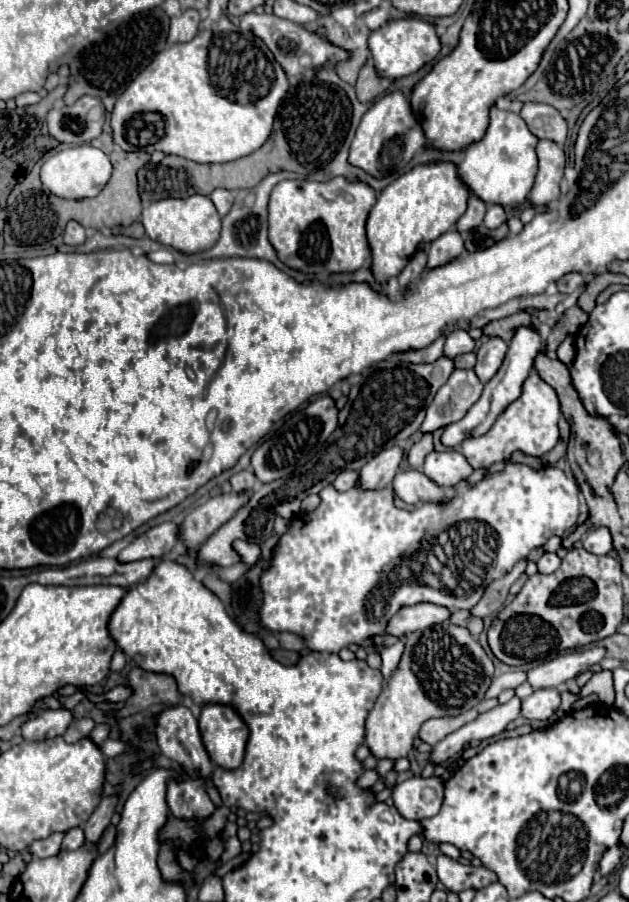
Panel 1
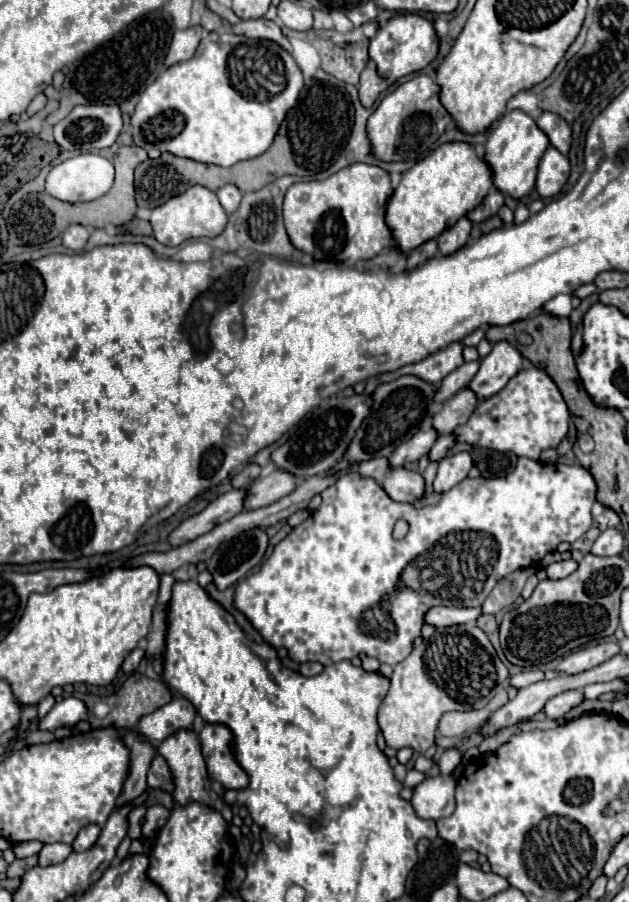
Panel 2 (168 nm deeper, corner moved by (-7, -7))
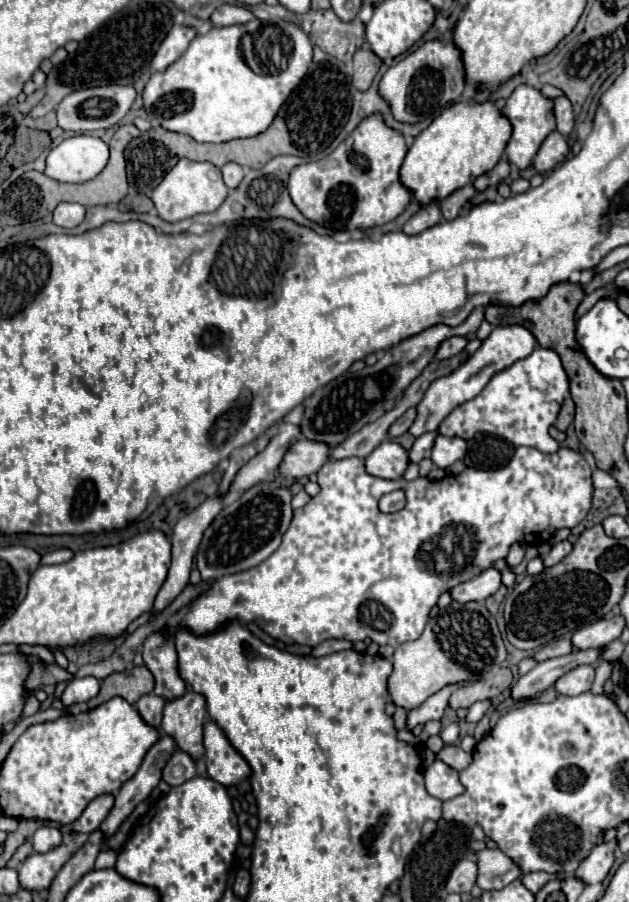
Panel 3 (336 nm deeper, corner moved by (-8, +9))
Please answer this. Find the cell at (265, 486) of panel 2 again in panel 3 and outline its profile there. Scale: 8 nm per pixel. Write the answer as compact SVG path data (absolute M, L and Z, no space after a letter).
M298 440L282 458L276 474L282 478L302 478L318 472L328 462L330 448L312 440Z

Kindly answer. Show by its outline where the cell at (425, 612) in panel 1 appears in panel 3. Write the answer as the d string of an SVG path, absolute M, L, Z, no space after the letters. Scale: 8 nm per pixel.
M496 568L484 570L482 574L478 574L476 578L458 584L450 590L452 600L456 602L484 602L488 596L492 596L498 588L500 588L500 572Z

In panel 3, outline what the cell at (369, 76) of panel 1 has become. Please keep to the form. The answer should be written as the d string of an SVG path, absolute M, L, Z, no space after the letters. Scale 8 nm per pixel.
M364 44L354 54L354 86L358 90L368 90L380 66L382 66L382 60Z

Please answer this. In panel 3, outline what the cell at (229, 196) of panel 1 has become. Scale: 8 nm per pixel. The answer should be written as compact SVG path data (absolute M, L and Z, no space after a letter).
M228 162L228 164L224 164L220 170L222 170L224 184L226 184L230 190L238 188L238 184L240 184L242 178L244 178L244 168L238 166L238 164L234 164L234 162Z

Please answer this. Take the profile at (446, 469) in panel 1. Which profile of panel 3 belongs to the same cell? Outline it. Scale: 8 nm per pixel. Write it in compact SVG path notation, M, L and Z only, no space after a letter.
M438 434L432 448L432 462L438 468L448 468L456 460L462 460L466 454L466 442L462 438L448 438Z

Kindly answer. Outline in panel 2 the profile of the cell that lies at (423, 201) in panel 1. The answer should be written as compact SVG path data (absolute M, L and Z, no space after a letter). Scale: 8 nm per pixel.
M445 142L403 174L399 186L389 198L387 224L399 248L409 254L409 248L417 248L421 240L439 236L449 224L467 216L477 204L481 204L491 188L491 168L477 154L475 146L467 142Z

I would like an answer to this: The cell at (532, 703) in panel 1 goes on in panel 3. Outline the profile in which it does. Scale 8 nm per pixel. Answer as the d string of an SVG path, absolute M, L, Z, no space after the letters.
M578 666L570 672L566 672L556 684L556 692L564 696L578 696L582 692L588 692L594 680L594 666Z

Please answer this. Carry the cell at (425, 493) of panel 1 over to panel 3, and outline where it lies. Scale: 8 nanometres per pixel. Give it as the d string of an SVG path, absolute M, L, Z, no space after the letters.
M382 442L368 458L366 458L366 470L372 476L386 478L386 480L398 480L404 476L406 468L410 464L408 452L396 444L396 442Z

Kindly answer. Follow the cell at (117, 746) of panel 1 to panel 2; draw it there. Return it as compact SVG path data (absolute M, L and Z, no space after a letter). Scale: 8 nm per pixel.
M155 756L149 774L147 774L147 782L153 790L163 790L163 792L173 792L175 784L173 784L173 774L171 768L167 764L167 760L163 756Z

